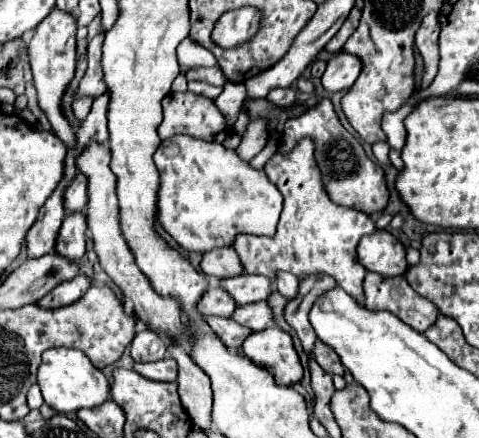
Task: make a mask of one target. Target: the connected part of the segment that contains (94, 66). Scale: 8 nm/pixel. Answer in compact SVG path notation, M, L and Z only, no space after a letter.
M101 29L101 33L97 33L91 41L89 41L89 49L87 49L87 59L89 59L89 67L85 77L81 79L81 85L77 89L77 97L83 95L93 95L99 97L107 91L107 85L103 83L103 69L101 69L101 45L105 39L105 29Z

